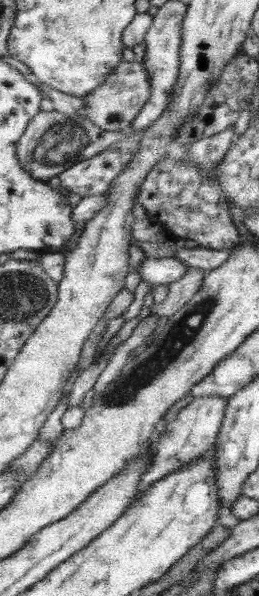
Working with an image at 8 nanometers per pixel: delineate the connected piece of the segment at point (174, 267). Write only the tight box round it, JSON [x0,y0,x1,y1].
[135,257,190,287]

